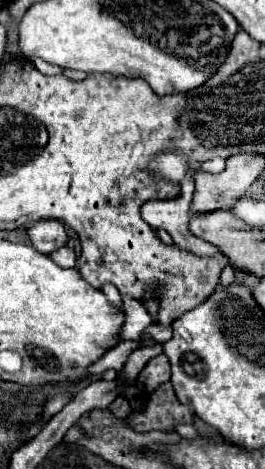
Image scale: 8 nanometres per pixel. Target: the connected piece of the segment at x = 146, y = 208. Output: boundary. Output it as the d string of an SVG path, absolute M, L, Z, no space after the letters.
M186 178L182 183L182 193L178 199L168 199L168 201L146 201L140 207L142 219L152 227L152 229L166 229L174 243L178 247L182 247L184 251L192 251L194 255L216 255L218 249L192 235L190 227L188 227L188 209L190 209L190 201L192 201L194 192L194 181L192 178Z

